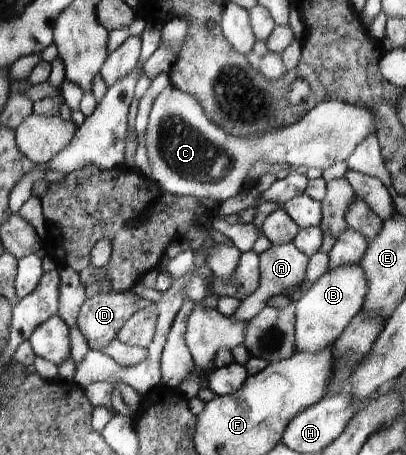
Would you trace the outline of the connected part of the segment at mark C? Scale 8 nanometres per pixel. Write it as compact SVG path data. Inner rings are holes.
M169 84L153 102L144 140L151 164L150 180L162 192L186 199L211 198L221 203L241 192L252 168L260 161L291 169L307 166L324 170L350 158L355 148L373 133L381 134L371 110L328 100L308 111L304 120L296 124L262 135L235 137L218 126L190 93Z

